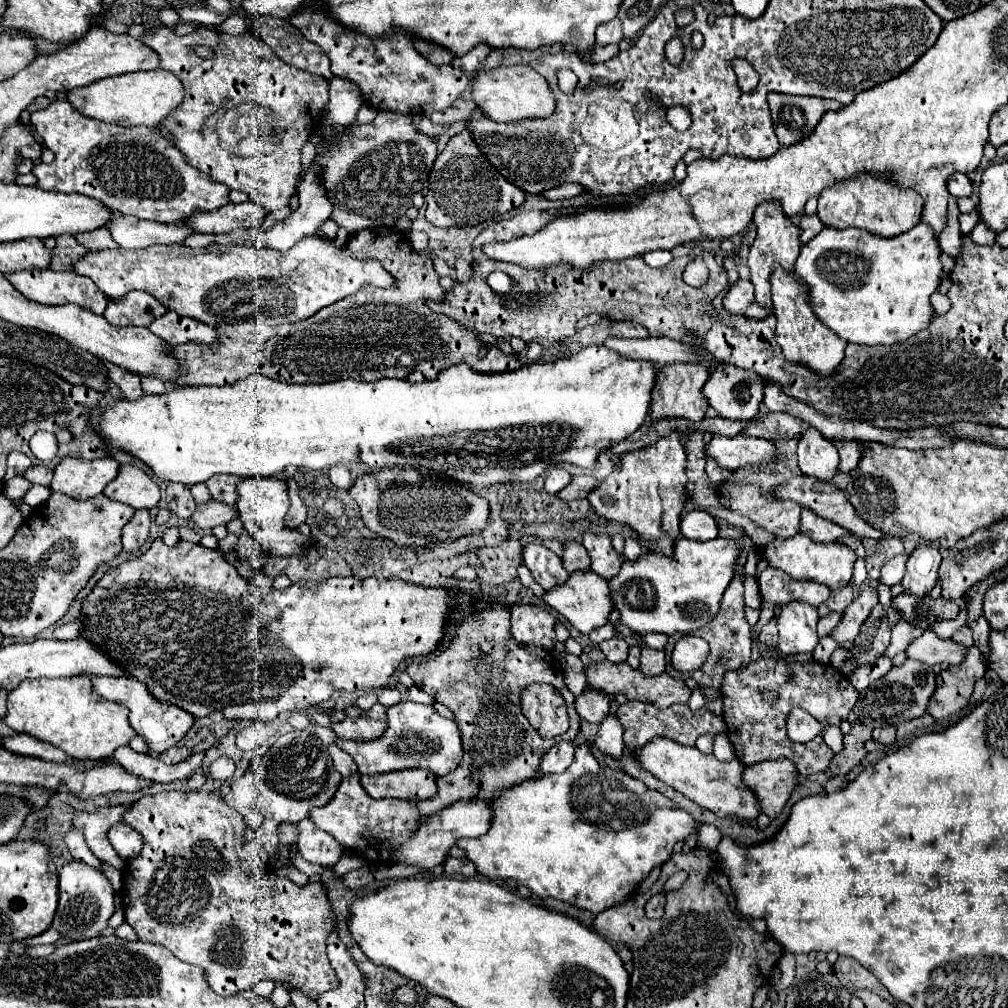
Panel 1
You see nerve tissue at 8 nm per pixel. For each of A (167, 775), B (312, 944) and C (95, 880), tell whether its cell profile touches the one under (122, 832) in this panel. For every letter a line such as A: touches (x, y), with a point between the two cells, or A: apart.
A: apart
B: touches (138, 833)
C: apart

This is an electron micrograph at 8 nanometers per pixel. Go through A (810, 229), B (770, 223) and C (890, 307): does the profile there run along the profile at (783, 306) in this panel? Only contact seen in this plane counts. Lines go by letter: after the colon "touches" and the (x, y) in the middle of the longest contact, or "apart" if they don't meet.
A: apart
B: touches (770, 284)
C: touches (814, 312)

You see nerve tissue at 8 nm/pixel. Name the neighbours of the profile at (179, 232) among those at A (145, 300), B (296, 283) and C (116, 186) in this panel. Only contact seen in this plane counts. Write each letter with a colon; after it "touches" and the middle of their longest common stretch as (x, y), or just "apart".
A: apart
B: touches (150, 246)
C: touches (142, 218)

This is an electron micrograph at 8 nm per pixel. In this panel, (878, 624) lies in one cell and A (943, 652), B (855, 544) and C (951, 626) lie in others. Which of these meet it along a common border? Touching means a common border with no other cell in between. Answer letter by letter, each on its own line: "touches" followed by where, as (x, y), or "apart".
A: apart
B: apart
C: apart

